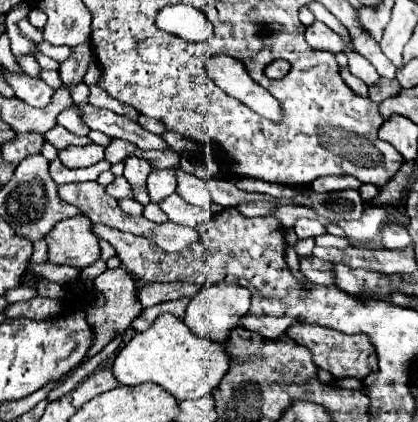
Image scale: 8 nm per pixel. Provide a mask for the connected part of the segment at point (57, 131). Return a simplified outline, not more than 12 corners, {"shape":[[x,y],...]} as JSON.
{"shape":[[61,125],[45,133],[51,145],[63,149],[67,145],[87,145],[89,137],[77,137]]}

